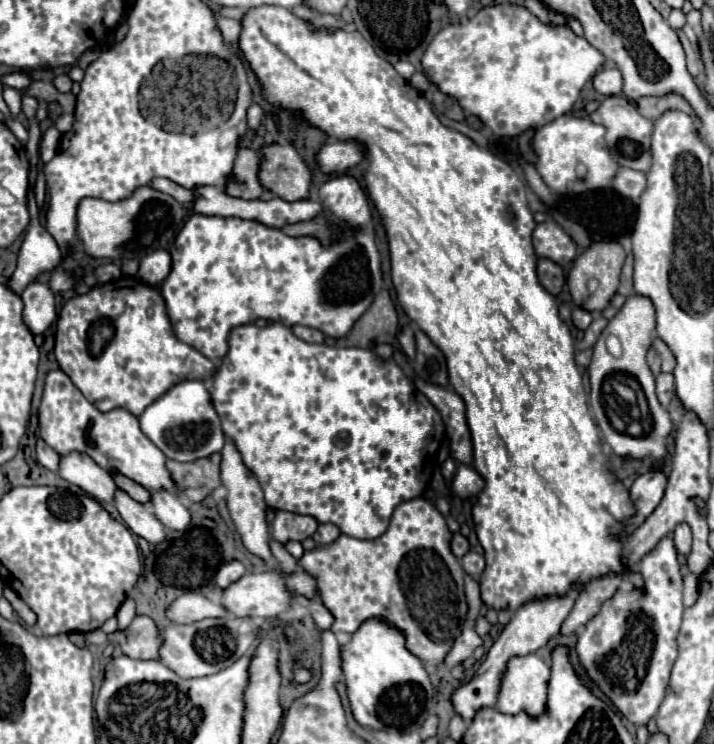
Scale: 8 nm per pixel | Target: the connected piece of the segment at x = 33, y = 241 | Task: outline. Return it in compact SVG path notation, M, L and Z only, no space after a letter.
M28 191L28 210L32 221L28 225L24 243L18 255L18 267L8 279L8 289L20 295L28 283L32 283L40 273L52 271L60 263L60 249L54 243L52 235L38 221L38 207L34 191Z

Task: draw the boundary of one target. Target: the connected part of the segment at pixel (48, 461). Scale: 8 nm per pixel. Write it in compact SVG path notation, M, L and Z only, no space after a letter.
M40 439L38 445L36 445L36 455L38 455L38 463L40 463L42 467L46 467L46 469L50 469L50 471L58 471L60 455L58 455L52 447L48 447L42 439Z

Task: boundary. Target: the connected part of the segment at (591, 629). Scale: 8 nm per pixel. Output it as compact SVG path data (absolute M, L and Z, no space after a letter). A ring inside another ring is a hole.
M662 539L658 547L640 561L646 595L618 589L602 611L580 629L576 653L590 681L596 681L602 695L632 725L648 725L656 715L678 657L678 629L682 623L682 575L674 541ZM632 623L632 625L630 625Z

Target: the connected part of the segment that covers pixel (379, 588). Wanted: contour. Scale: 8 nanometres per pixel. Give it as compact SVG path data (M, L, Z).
M418 497L418 499L412 499L412 501L406 501L402 505L396 507L394 515L392 515L392 521L390 521L390 527L388 531L378 537L378 539L372 539L372 541L364 541L364 539L354 539L350 535L340 535L334 543L330 545L316 545L314 549L310 551L304 551L304 555L300 559L296 559L298 567L302 567L304 571L308 571L310 575L314 575L318 579L318 591L320 591L320 599L324 603L324 607L334 615L334 625L332 625L332 631L338 633L338 631L346 631L346 633L356 633L358 627L368 621L368 619L380 619L380 621L386 621L390 625L394 625L406 639L406 647L408 651L412 651L416 657L420 657L422 661L428 661L428 663L442 663L442 659L446 657L446 653L450 651L450 643L454 643L456 635L460 633L460 623L464 621L464 615L468 611L468 605L466 605L466 597L464 597L464 579L462 579L462 567L458 563L458 559L452 555L450 551L450 531L446 527L446 521L444 521L444 515L426 499Z

